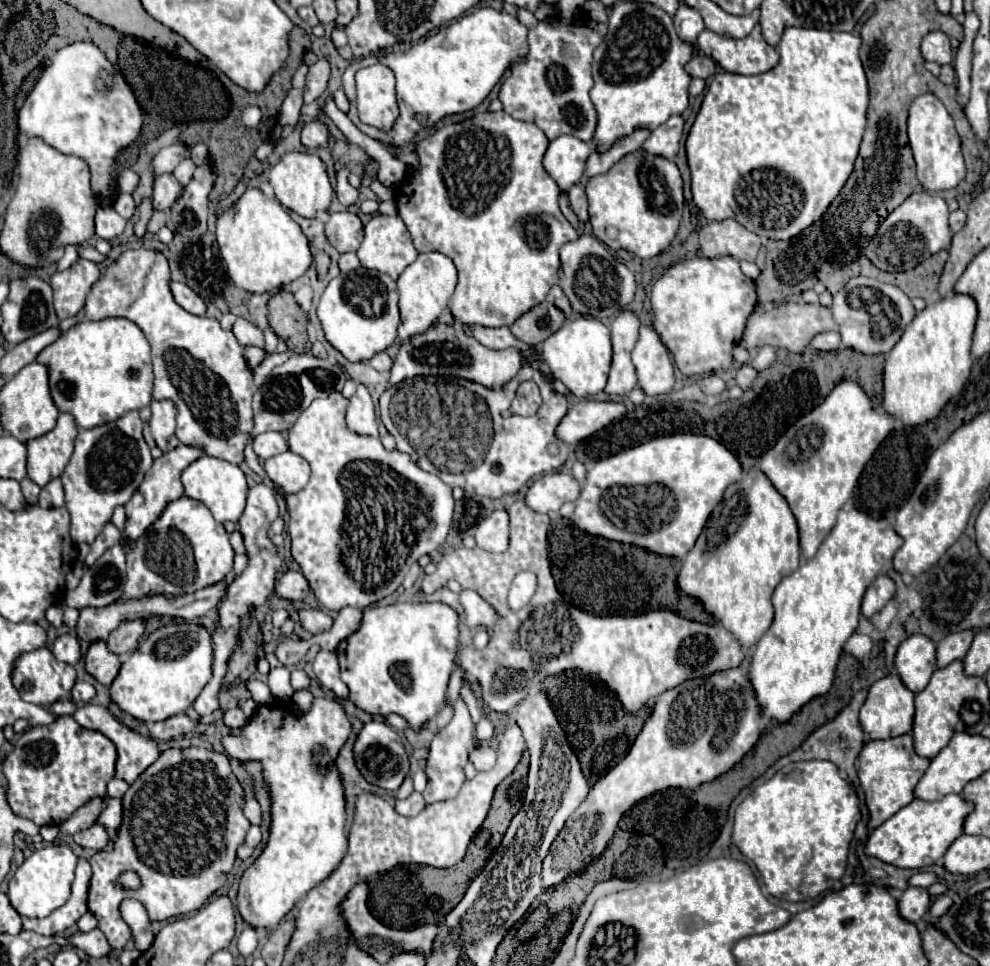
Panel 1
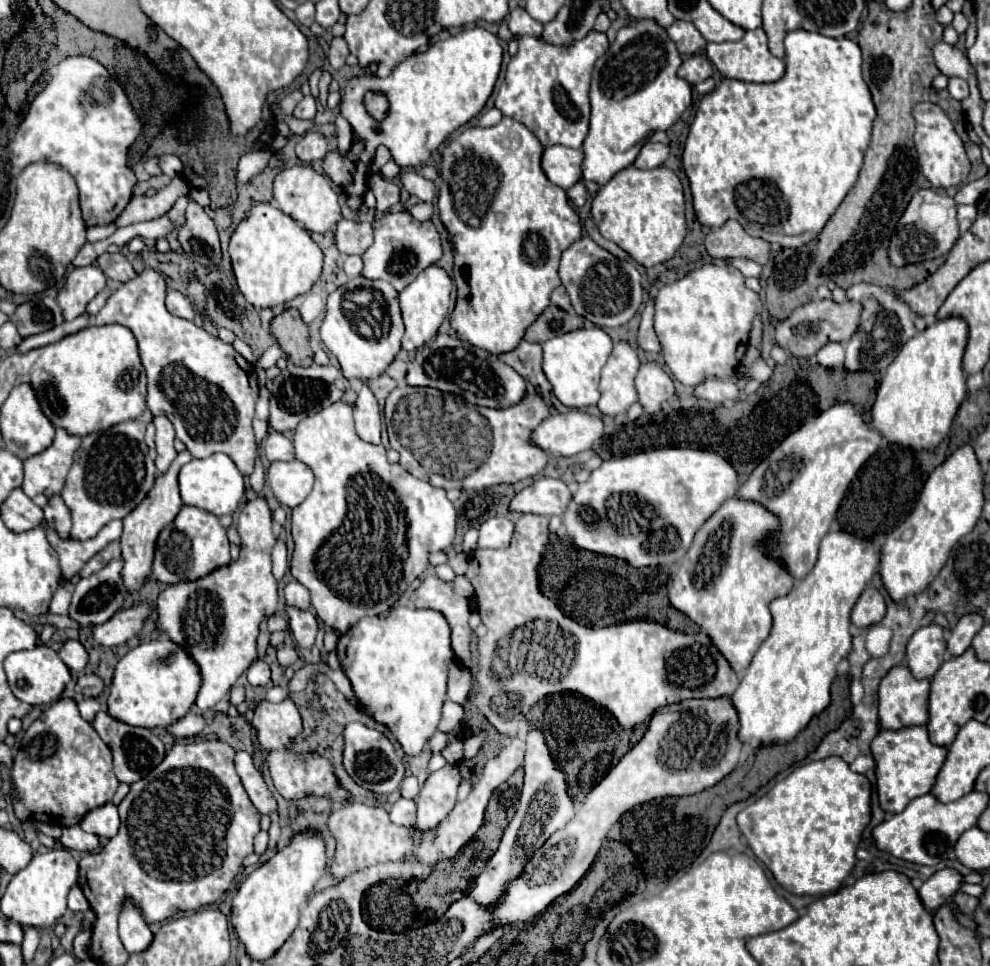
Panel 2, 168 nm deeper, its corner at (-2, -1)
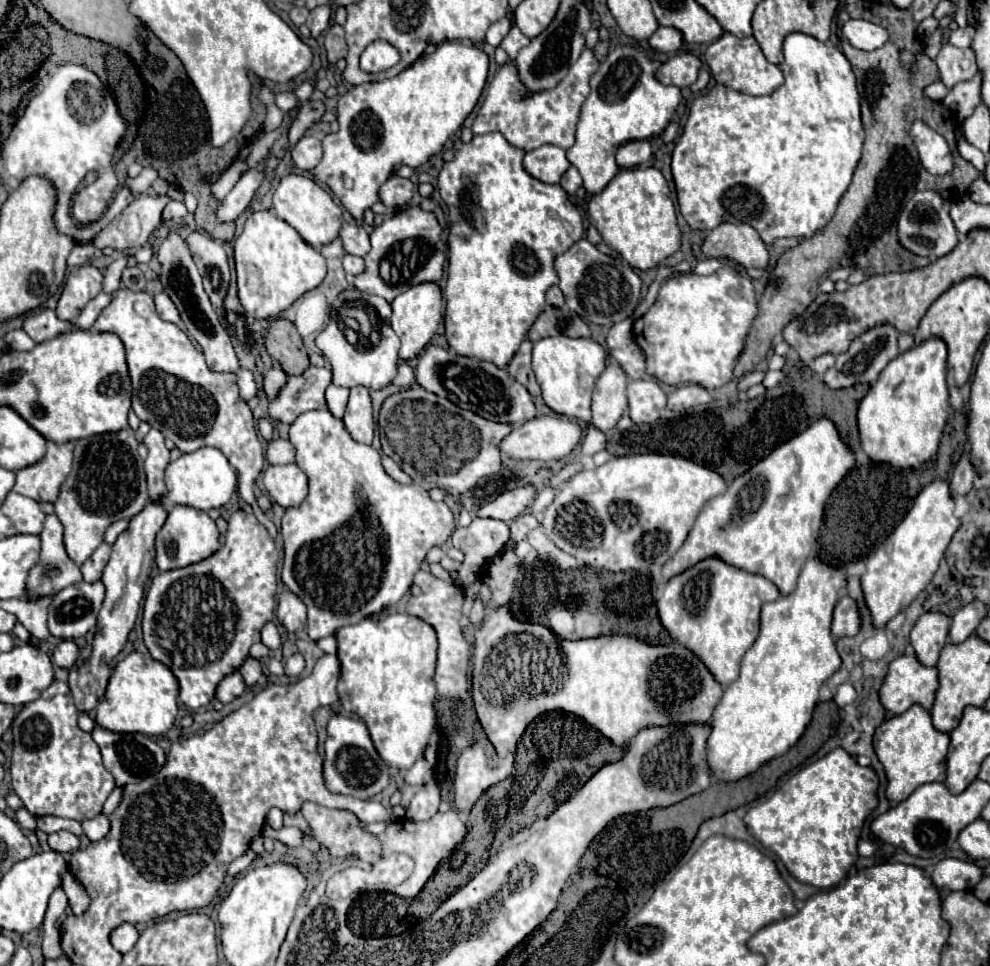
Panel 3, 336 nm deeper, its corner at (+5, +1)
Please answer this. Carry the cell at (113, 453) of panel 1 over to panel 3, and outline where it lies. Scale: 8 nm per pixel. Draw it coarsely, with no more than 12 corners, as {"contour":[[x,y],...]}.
{"contour":[[131,428],[77,440],[55,502],[81,566],[147,502]]}

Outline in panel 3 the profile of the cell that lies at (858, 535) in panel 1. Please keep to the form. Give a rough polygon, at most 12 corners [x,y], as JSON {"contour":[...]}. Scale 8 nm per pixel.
{"contour":[[811,558],[711,716],[707,760],[737,782],[801,738],[841,666],[845,576]]}

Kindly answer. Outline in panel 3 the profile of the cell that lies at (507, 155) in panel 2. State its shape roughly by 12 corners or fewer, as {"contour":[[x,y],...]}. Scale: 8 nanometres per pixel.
{"contour":[[499,132],[443,164],[445,338],[507,368],[585,236]]}

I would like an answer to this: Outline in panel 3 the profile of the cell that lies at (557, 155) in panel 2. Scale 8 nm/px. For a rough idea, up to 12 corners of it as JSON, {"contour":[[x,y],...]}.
{"contour":[[553,144],[527,152],[525,172],[559,182],[571,164]]}

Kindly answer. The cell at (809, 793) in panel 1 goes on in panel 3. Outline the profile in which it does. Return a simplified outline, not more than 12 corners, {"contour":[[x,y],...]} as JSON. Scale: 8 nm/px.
{"contour":[[835,748],[745,824],[787,870],[837,886],[879,778]]}

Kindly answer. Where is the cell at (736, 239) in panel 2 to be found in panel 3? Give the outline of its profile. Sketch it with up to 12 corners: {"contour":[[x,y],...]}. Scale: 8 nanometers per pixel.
{"contour":[[723,222],[703,242],[707,258],[763,270],[769,252],[749,224]]}

